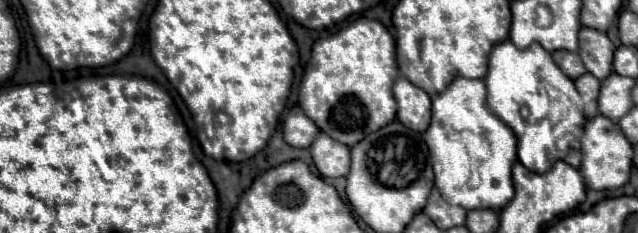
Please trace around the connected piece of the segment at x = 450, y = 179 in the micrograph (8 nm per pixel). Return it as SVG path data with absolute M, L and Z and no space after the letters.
M456 77L446 91L434 97L432 123L424 139L430 147L436 175L434 183L448 203L466 209L500 211L514 197L512 165L516 161L518 139L514 131L486 107L486 87L482 79Z

